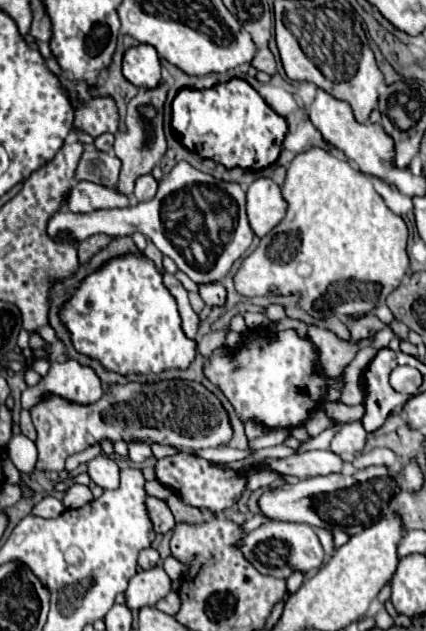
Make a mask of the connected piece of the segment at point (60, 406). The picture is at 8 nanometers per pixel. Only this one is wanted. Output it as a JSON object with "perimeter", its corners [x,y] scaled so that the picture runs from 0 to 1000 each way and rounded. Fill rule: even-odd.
{"perimeter":[[[430,601],[345,610],[317,604],[293,610],[275,607],[256,613],[228,639],[214,642],[167,639],[138,626],[106,626],[73,648],[73,664],[87,680],[82,705],[92,712],[92,727],[82,743],[92,746],[148,746],[157,724],[242,699],[270,702],[289,696],[303,702],[303,727],[336,734],[340,727],[359,724],[345,702],[411,705],[425,712],[486,712],[533,705],[547,689],[533,655],[514,632],[477,610]]]}

